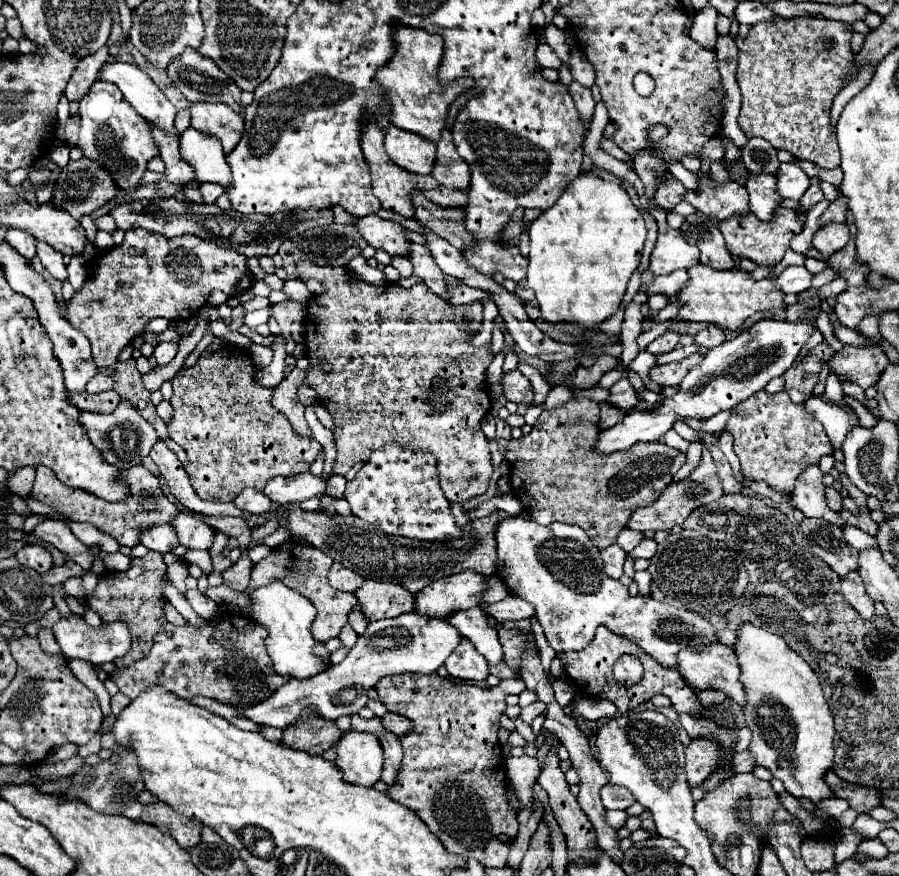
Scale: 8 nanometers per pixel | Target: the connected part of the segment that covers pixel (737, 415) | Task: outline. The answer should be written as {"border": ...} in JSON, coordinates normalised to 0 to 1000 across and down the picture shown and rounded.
{"border":[[[842,446],[838,453],[813,467],[809,490],[818,501],[818,517],[824,526],[826,542],[835,549],[851,549],[858,558],[880,563],[891,535],[900,529],[911,529],[915,519],[927,517],[927,508],[915,492],[915,485],[895,471],[893,462],[878,458],[873,446]]]}

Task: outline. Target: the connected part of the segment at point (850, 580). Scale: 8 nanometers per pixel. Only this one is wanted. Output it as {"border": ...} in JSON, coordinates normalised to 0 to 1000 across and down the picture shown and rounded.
{"border":[[[947,652],[947,654],[942,654],[940,659],[933,659],[933,672],[935,672],[938,682],[942,684],[942,688],[944,688],[949,695],[953,695],[958,704],[967,707],[967,704],[973,702],[971,684],[962,677],[962,670],[960,670],[953,652]]]}

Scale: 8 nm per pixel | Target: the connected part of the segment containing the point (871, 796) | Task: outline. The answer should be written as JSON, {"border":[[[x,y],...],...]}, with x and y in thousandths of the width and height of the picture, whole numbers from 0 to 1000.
{"border":[[[922,880],[918,885],[918,894],[922,896],[922,901],[929,905],[929,910],[942,912],[944,921],[953,928],[964,928],[971,921],[976,921],[976,901],[971,898],[960,898],[960,896],[949,896],[942,894],[938,889],[933,889],[927,880]]]}

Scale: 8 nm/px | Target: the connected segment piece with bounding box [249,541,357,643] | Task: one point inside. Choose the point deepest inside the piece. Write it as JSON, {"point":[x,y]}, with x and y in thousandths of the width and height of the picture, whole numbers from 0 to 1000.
{"point":[337,648]}

